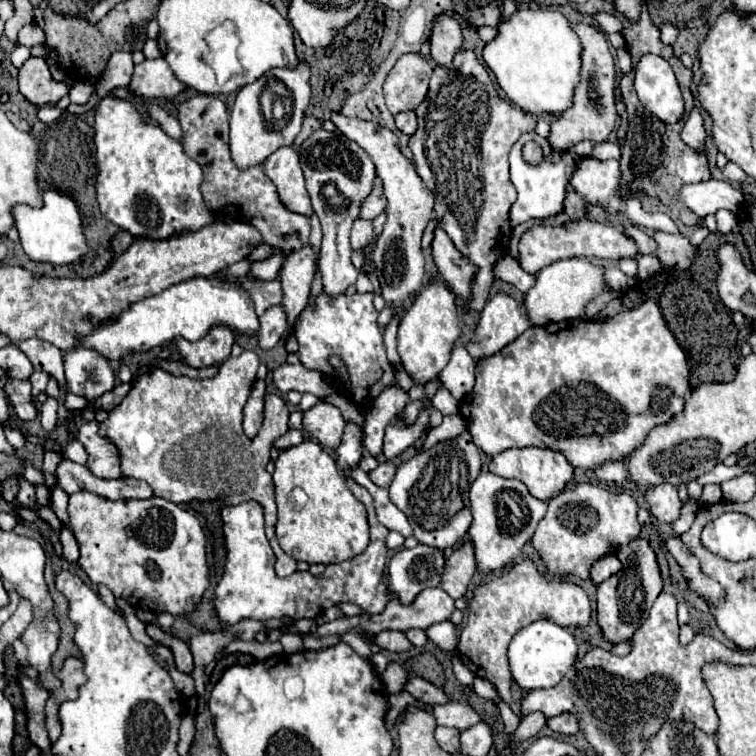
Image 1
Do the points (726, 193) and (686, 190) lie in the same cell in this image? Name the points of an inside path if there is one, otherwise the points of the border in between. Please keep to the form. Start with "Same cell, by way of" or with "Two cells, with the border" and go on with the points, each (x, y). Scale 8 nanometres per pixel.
Same cell, by way of (706, 195)

